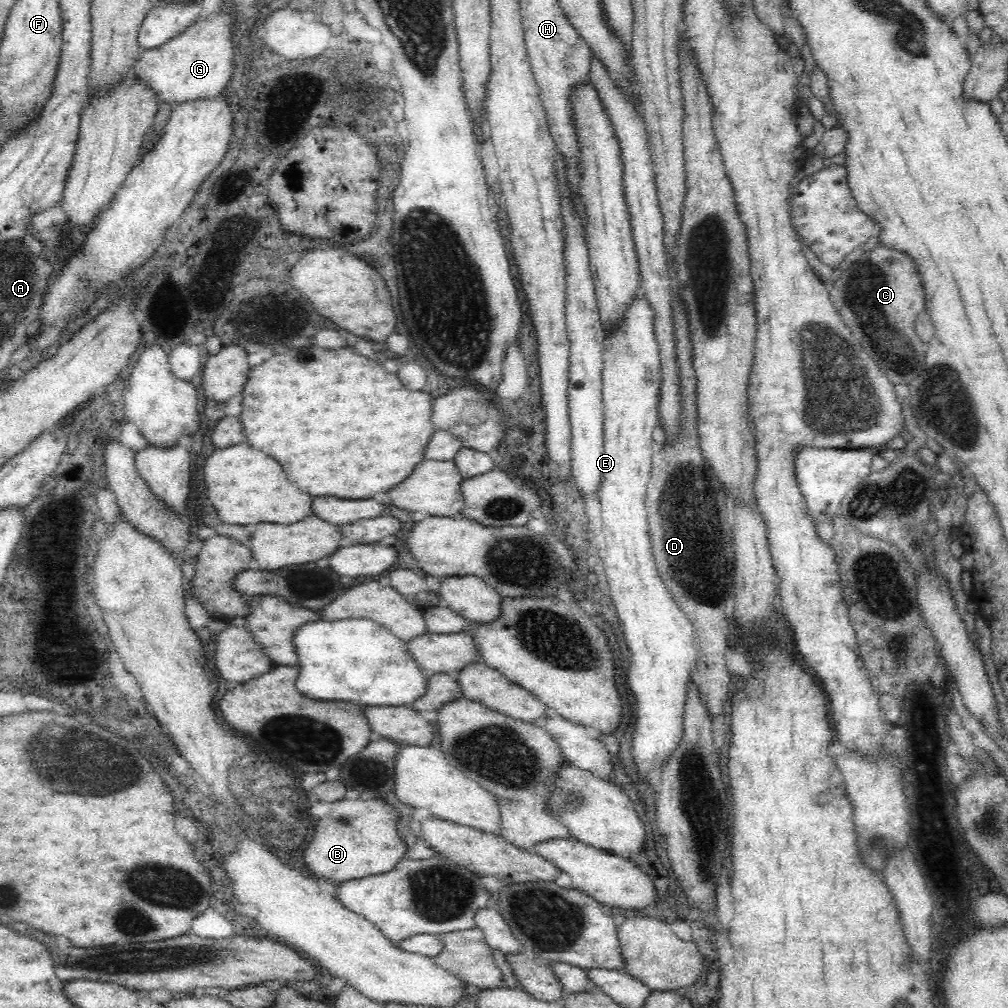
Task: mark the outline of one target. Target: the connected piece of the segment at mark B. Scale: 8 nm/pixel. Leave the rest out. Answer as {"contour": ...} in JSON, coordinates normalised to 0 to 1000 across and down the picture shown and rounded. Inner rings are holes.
{"contour":[[[349,789],[328,797],[327,807],[315,813],[310,833],[300,845],[304,863],[333,877],[389,863],[405,845],[393,829],[395,806],[380,794],[357,794]]]}

